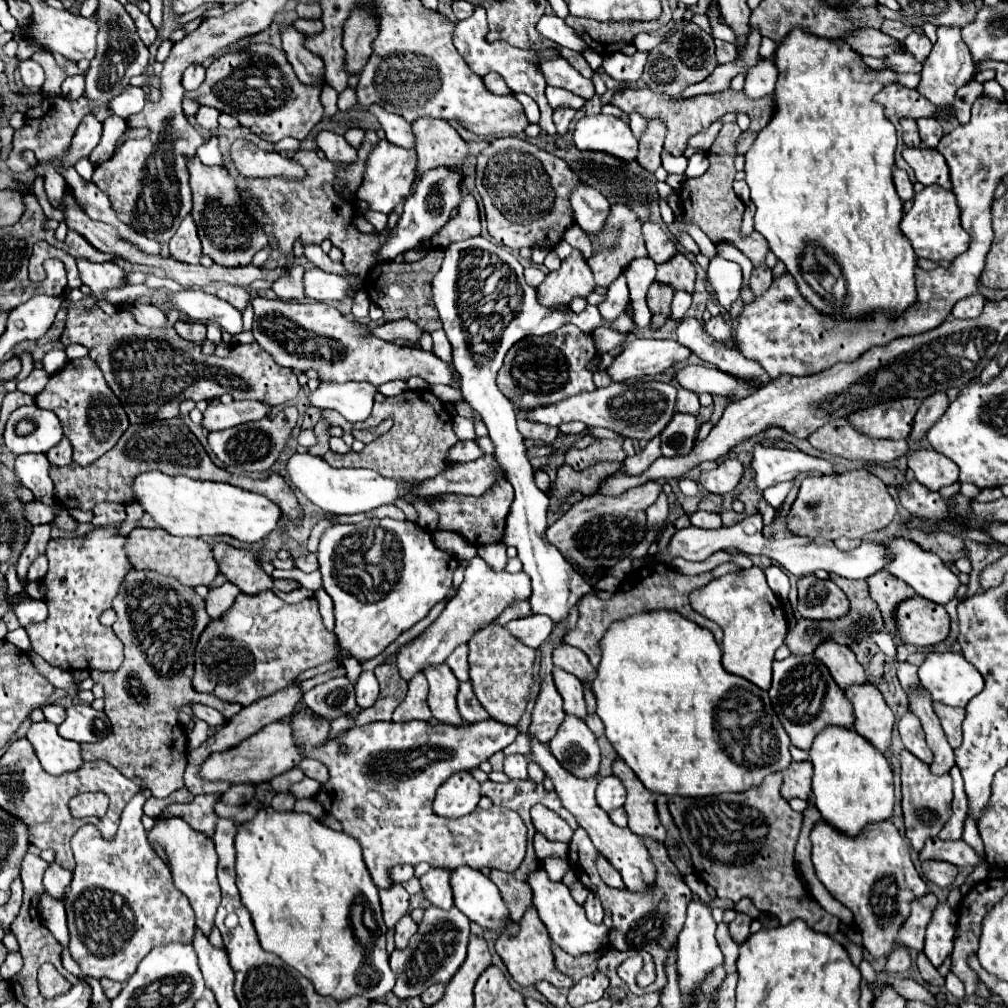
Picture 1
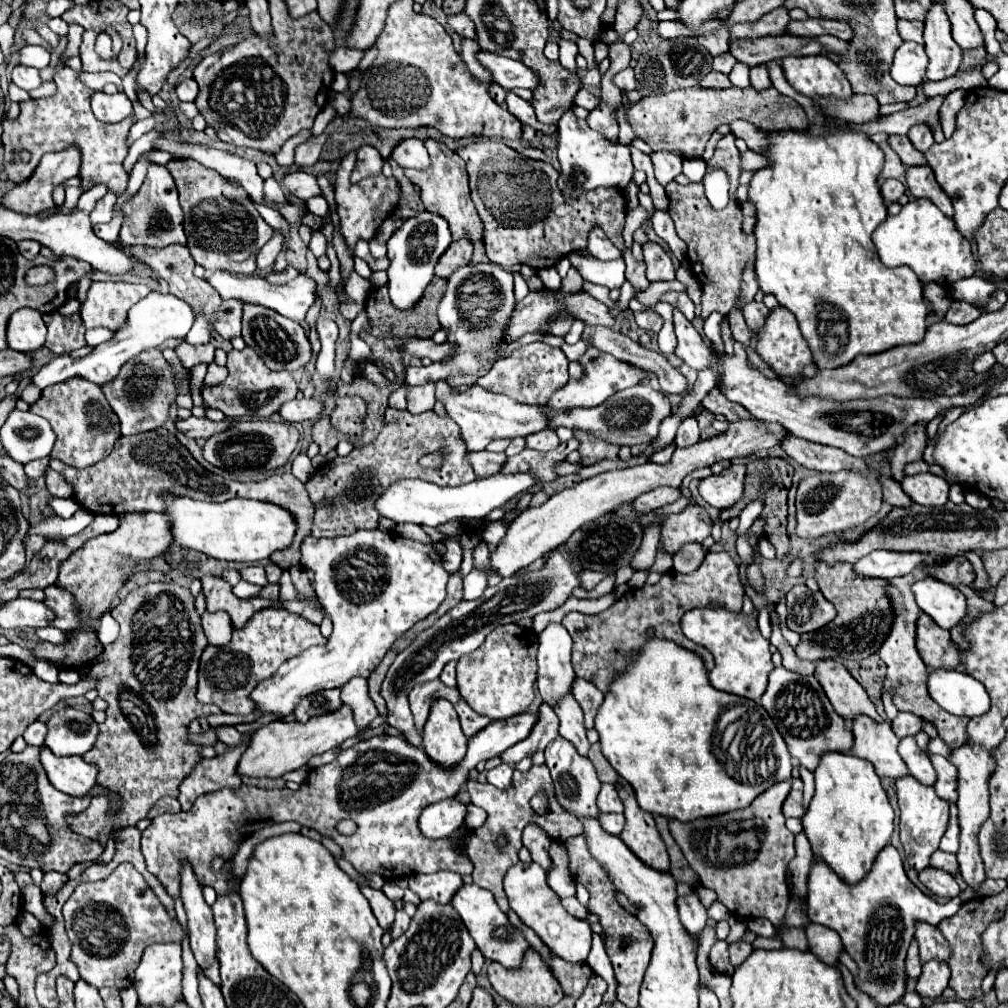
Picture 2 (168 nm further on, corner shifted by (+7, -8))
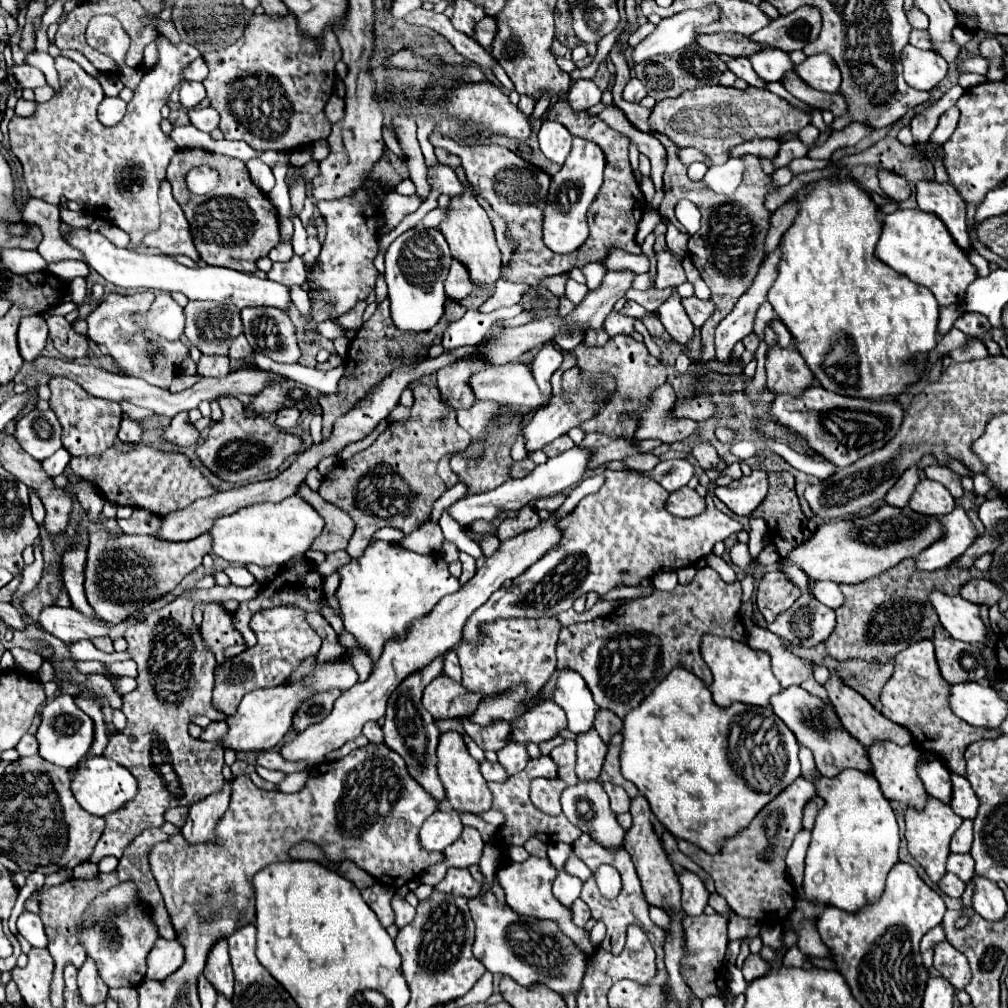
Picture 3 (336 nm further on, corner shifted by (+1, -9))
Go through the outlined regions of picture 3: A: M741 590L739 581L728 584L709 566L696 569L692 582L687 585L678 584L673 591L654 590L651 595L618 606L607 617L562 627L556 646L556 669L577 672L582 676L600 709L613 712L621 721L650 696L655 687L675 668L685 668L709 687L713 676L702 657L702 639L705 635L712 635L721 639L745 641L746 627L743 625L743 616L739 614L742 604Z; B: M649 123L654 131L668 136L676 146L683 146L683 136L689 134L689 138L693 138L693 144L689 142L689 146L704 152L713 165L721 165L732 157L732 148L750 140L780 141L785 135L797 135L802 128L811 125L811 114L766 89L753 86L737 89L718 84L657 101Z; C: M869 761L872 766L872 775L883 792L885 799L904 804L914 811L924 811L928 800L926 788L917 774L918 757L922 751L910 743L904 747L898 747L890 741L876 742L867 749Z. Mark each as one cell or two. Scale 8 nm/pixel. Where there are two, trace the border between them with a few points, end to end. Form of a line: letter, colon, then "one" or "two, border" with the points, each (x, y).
A: one
B: one
C: one

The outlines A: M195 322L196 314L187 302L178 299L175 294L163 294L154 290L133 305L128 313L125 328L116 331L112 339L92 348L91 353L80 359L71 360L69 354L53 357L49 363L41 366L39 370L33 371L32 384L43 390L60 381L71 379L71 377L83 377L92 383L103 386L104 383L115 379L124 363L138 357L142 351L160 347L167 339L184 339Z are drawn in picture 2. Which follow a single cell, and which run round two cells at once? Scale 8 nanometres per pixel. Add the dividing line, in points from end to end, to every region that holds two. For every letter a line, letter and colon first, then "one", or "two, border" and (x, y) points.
A: one

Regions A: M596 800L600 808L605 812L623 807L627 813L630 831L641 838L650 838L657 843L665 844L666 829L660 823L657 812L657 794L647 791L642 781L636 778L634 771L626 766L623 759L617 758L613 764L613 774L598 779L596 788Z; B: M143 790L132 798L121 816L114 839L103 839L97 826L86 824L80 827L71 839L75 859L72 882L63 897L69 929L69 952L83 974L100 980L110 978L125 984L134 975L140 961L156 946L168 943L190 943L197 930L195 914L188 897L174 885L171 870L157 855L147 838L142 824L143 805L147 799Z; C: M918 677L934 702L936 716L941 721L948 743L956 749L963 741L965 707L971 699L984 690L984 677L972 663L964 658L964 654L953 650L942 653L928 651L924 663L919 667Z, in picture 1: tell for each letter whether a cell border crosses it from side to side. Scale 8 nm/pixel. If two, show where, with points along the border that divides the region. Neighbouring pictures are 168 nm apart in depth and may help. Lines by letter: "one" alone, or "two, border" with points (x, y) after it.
A: two, border (612, 774), (623, 784), (626, 791), (626, 798), (622, 803), (623, 806)
B: one
C: two, border (934, 703), (941, 701), (946, 705), (964, 708)

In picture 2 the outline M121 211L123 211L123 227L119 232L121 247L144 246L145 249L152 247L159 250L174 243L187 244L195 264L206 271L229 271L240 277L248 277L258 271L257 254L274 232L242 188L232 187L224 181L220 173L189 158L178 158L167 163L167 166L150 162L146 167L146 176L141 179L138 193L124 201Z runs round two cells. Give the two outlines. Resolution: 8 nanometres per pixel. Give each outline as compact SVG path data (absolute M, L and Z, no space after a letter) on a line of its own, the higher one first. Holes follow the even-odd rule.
M180 159L167 163L179 193L184 211L184 233L195 264L206 271L229 271L248 277L258 271L256 257L261 247L271 239L274 230L257 212L242 188L227 184L220 173L208 169L194 159Z
M150 162L146 167L146 176L141 179L136 195L124 201L123 227L119 232L119 245L144 246L162 249L174 243L186 244L184 233L184 211L179 202L179 193L173 177L166 165Z

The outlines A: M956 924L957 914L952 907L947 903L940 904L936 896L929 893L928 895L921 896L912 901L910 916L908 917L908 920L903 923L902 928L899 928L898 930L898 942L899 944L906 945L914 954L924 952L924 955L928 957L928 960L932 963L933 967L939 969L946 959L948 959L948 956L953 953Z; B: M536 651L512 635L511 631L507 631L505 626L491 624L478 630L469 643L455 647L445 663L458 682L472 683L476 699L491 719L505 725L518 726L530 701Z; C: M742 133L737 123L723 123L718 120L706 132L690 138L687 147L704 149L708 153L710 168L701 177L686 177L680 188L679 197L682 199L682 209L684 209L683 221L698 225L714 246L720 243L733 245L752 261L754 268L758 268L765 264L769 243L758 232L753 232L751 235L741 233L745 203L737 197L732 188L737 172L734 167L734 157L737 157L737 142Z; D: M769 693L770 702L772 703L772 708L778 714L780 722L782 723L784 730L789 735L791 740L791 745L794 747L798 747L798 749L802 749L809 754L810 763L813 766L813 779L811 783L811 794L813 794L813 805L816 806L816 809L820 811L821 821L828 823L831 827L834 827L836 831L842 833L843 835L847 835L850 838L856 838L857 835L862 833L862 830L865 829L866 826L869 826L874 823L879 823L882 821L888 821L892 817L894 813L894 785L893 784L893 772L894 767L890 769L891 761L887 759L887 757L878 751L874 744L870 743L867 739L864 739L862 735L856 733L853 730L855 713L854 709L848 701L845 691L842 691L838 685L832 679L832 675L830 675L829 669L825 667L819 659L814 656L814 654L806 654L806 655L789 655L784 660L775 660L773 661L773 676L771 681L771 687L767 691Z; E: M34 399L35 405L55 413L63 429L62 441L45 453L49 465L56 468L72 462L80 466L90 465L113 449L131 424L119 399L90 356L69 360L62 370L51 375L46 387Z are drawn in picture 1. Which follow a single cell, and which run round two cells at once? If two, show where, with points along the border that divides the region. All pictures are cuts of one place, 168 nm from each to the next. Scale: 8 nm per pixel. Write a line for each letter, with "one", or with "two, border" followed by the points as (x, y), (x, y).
A: two, border (939, 903), (932, 911), (926, 927), (923, 951)
B: two, border (467, 644), (466, 660), (469, 681)
C: two, border (723, 123), (715, 138), (708, 152)
D: two, border (852, 729), (834, 725), (826, 726), (815, 737), (808, 752)
E: two, border (63, 437), (67, 438), (71, 447), (71, 458), (73, 461)

